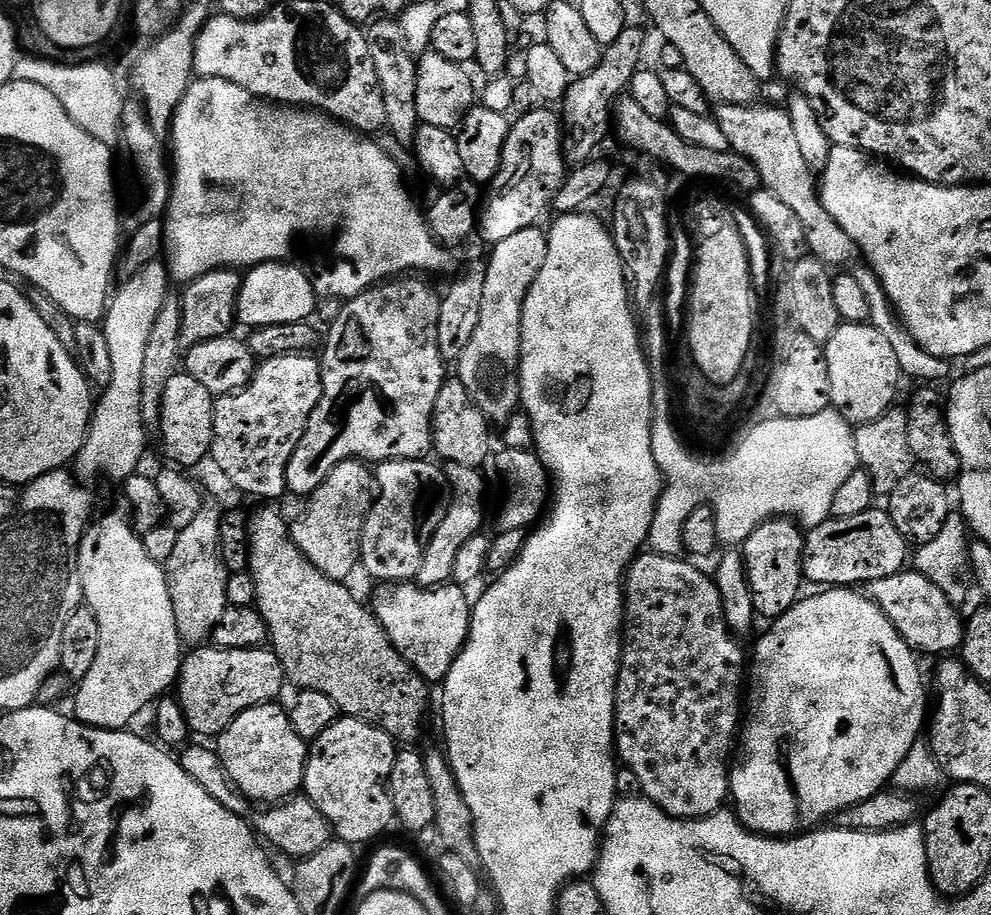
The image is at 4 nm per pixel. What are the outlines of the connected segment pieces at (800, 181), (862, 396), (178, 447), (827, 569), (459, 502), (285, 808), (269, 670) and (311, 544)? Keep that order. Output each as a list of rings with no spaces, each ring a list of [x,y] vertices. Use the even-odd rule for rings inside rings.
[[[764,103],[742,106],[716,104],[714,118],[726,134],[729,149],[739,156],[745,156],[757,168],[761,185],[786,206],[790,206],[794,214],[798,214],[798,222],[802,222],[806,230],[807,251],[817,256],[823,264],[836,270],[843,269],[852,259],[857,259],[856,243],[846,234],[846,230],[842,230],[842,226],[838,226],[838,222],[834,222],[834,218],[830,218],[830,210],[826,210],[820,201],[817,179],[807,168],[787,111],[783,107],[771,108]]]
[[[869,322],[841,323],[824,345],[824,353],[826,366],[830,366],[832,408],[841,412],[849,424],[859,426],[874,422],[874,418],[882,418],[882,414],[897,403],[896,383],[902,379],[902,371],[889,339],[875,326]]]
[[[176,374],[171,377],[162,394],[162,426],[168,448],[180,464],[200,464],[214,448],[216,439],[216,418],[218,404],[212,393],[202,382],[187,374]]]
[[[879,506],[867,508],[862,514],[853,514],[851,518],[832,516],[816,528],[807,529],[804,538],[804,553],[802,554],[802,570],[804,579],[810,585],[816,586],[867,586],[878,578],[890,578],[890,574],[905,571],[910,560],[910,545],[908,539],[898,534],[898,526],[890,518],[890,514]]]
[[[445,463],[443,470],[450,489],[448,512],[438,526],[424,555],[422,570],[418,577],[418,583],[422,588],[438,588],[452,580],[454,562],[458,559],[458,550],[462,550],[463,544],[468,539],[481,535],[483,528],[480,527],[484,524],[484,499],[488,496],[488,484],[484,481],[483,476],[485,473],[479,468],[450,463]]]
[[[187,747],[184,750],[186,752],[179,753],[178,756],[181,766],[186,770],[186,774],[190,774],[190,778],[194,778],[194,782],[198,782],[198,786],[206,789],[222,806],[226,806],[226,810],[230,810],[235,816],[250,817],[253,829],[265,841],[268,839],[278,851],[293,856],[293,861],[299,862],[318,854],[333,839],[334,833],[328,820],[320,813],[318,806],[314,806],[314,802],[310,802],[307,798],[292,798],[279,806],[265,807],[260,810],[264,812],[256,812],[251,816],[252,808],[254,808],[253,801],[249,800],[247,796],[239,795],[234,791],[234,785],[228,778],[224,763],[220,761],[219,751],[212,749],[211,752],[208,748],[192,747]]]
[[[200,646],[183,657],[180,666],[178,703],[188,719],[188,727],[193,733],[201,732],[204,736],[219,737],[246,710],[259,704],[271,704],[279,701],[280,691],[286,685],[284,664],[276,657],[275,651],[267,647],[247,648],[246,650],[226,650],[215,646]]]
[[[359,460],[337,466],[307,501],[308,513],[294,528],[296,543],[331,580],[347,581],[347,576],[361,563],[366,521],[377,501],[375,471]]]

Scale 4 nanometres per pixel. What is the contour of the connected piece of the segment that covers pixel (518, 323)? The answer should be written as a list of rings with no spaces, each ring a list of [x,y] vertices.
[[[537,226],[518,230],[511,238],[491,245],[492,258],[486,262],[486,282],[482,288],[482,314],[478,318],[478,330],[474,339],[458,361],[458,378],[470,390],[472,401],[484,412],[484,417],[496,426],[504,426],[521,407],[520,402],[520,351],[522,350],[522,314],[524,303],[530,294],[530,286],[538,278],[542,266],[546,266],[548,232]]]

